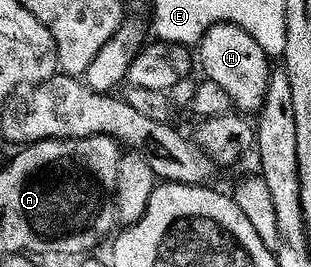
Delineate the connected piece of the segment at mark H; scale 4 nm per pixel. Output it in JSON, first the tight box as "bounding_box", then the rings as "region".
{"bounding_box":[196,23,270,112],"region":[[[214,23],[198,40],[196,50],[197,62],[198,59],[202,62],[201,74],[221,85],[239,112],[257,112],[264,101],[270,67],[266,65],[268,56],[262,52],[260,45],[256,45],[254,38],[231,23]]]}

